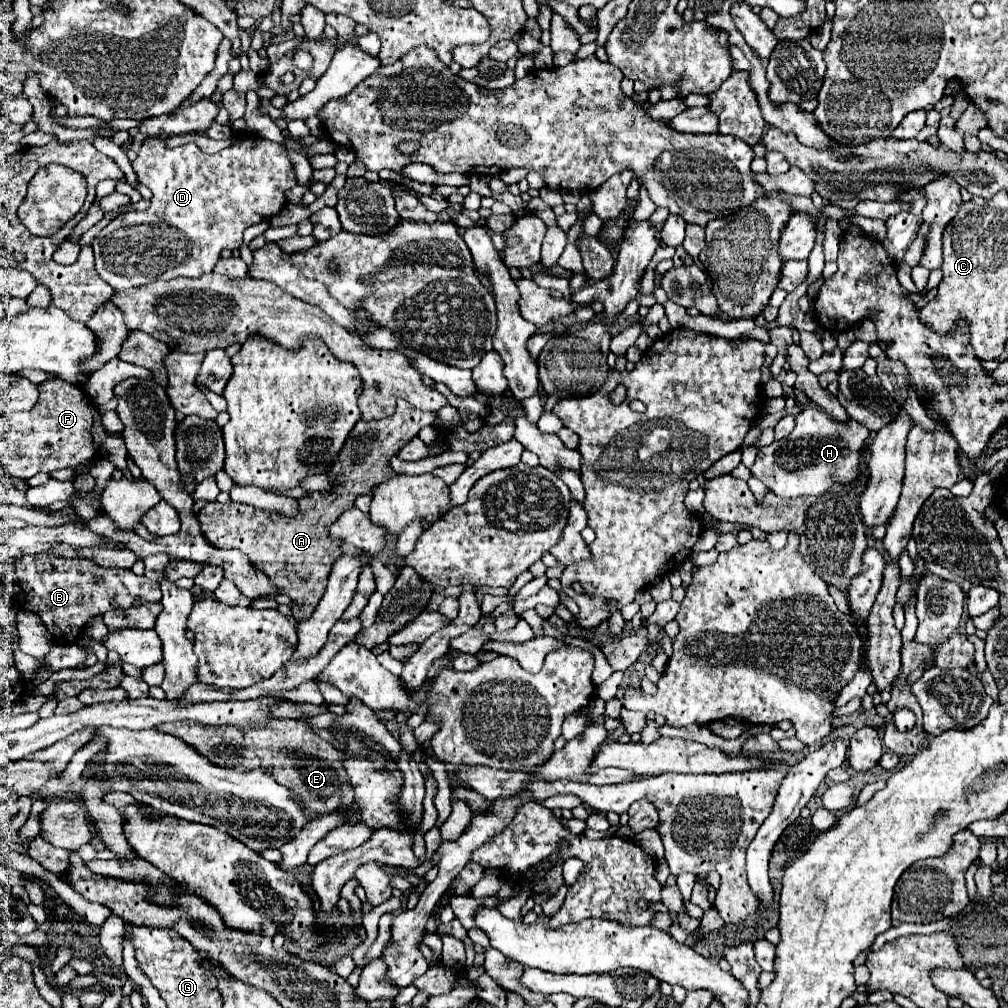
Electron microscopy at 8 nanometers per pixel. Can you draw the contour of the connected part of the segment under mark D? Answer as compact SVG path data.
M165 136L147 138L133 162L141 184L151 188L151 206L143 212L127 212L107 224L93 240L95 272L113 290L127 290L155 280L173 280L179 276L199 278L213 270L221 250L235 250L243 244L243 230L281 212L285 192L297 184L287 148L259 136L247 136L241 142L217 152L205 154L195 142L177 148L165 146Z

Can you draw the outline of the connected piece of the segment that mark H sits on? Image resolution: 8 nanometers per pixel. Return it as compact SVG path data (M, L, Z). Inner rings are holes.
M809 406L803 410L803 414L797 416L797 426L787 438L775 440L771 446L765 446L757 452L757 460L751 468L751 474L781 498L799 498L805 494L819 496L827 492L833 484L853 486L861 478L861 454L867 444L867 438L869 438L869 430L865 426L859 426L859 422L855 420L835 422L827 412Z

